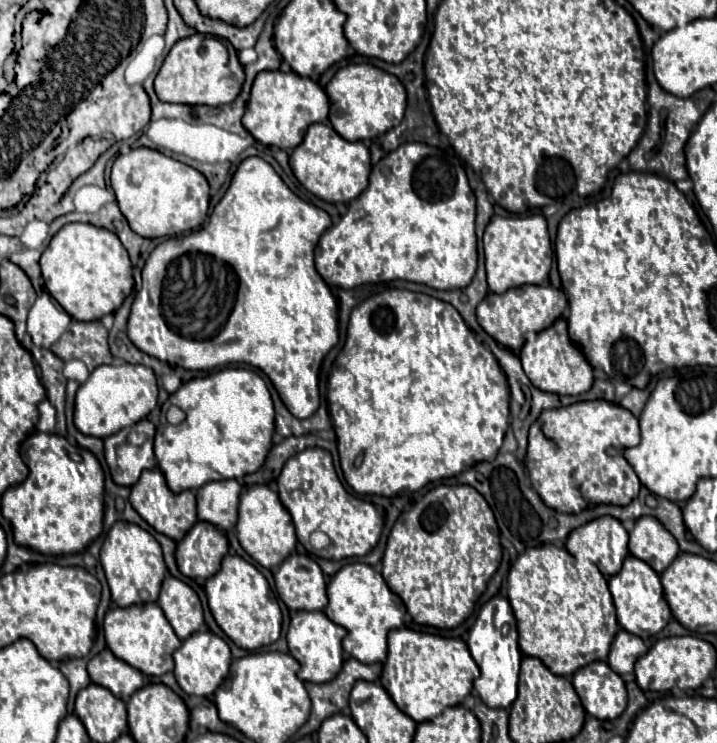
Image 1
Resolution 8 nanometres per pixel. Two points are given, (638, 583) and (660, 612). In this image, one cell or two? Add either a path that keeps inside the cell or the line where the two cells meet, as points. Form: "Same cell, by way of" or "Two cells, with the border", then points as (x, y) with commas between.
Same cell, by way of (646, 610)

